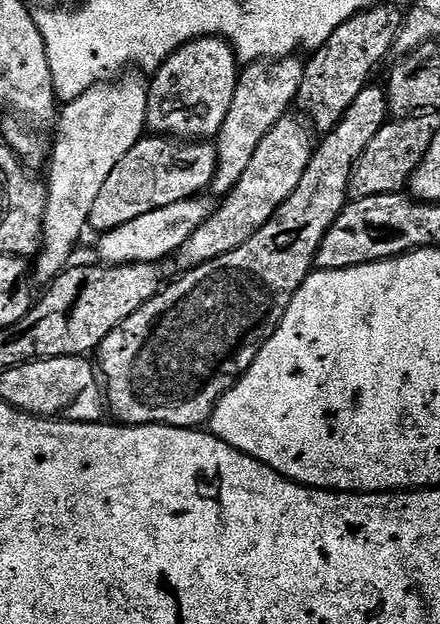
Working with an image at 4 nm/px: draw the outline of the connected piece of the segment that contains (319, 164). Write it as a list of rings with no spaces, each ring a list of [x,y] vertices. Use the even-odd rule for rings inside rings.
[[[366,86],[351,102],[347,114],[316,145],[307,170],[295,190],[259,231],[243,246],[197,268],[188,269],[177,281],[166,283],[151,302],[139,306],[127,322],[115,326],[95,353],[95,364],[103,377],[107,412],[125,426],[164,424],[166,428],[200,429],[208,425],[221,395],[255,362],[257,352],[279,326],[291,298],[314,271],[315,259],[325,232],[347,203],[349,179],[367,142],[379,134],[390,113],[384,87]]]

